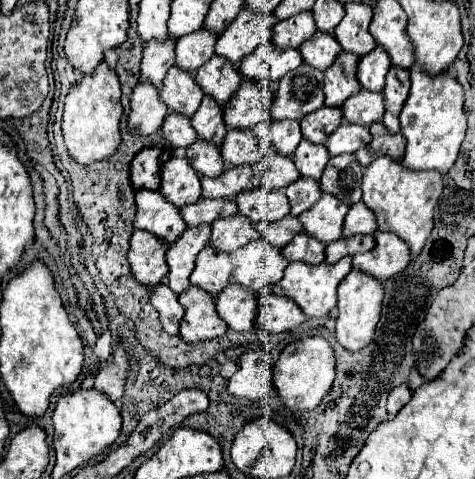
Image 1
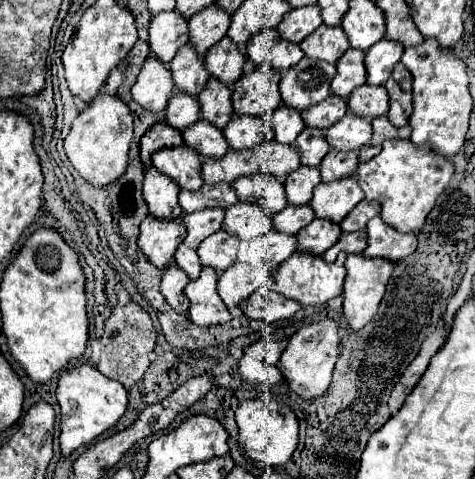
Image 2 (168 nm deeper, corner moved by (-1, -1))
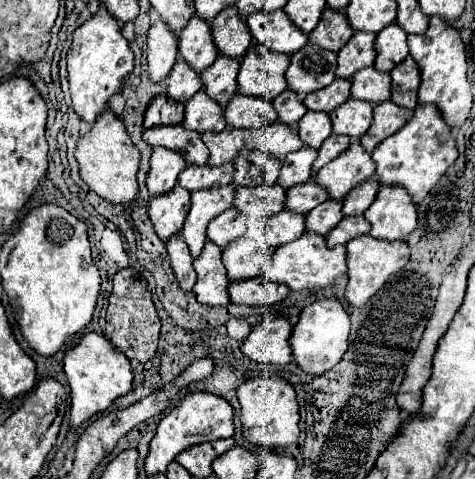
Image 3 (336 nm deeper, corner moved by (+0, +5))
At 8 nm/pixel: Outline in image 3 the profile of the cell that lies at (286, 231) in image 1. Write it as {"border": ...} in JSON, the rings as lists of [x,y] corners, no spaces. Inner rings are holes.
{"border":[[[313,179],[301,185],[295,185],[287,191],[287,201],[285,207],[289,207],[289,211],[307,215],[311,209],[315,209],[317,205],[321,205],[325,199],[329,199],[329,193],[315,183]]]}

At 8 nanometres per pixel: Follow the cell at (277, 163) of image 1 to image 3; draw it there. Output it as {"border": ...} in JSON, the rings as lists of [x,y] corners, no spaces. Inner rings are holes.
{"border":[[[273,121],[257,131],[253,131],[255,147],[261,151],[269,151],[283,159],[287,153],[293,153],[303,147],[295,125],[281,125],[281,121]]]}

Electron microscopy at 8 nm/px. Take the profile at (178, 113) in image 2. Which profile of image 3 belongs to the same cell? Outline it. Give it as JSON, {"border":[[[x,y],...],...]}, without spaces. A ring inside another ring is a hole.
{"border":[[[177,59],[177,63],[173,65],[173,69],[167,77],[167,85],[169,85],[167,95],[171,99],[179,99],[179,101],[193,97],[193,93],[197,93],[203,87],[199,73],[193,71],[191,65],[185,65],[185,61],[181,61],[181,59]]]}

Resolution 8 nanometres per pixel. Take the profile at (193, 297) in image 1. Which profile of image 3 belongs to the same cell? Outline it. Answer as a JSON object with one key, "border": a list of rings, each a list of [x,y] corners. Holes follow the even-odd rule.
{"border":[[[205,241],[205,247],[193,261],[193,267],[197,271],[197,283],[193,287],[197,301],[205,305],[229,305],[229,277],[221,263],[221,249],[213,241]]]}

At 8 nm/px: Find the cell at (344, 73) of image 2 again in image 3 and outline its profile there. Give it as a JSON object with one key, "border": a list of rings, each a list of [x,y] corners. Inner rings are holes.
{"border":[[[355,33],[349,43],[339,51],[337,77],[349,79],[357,69],[375,63],[375,37],[373,33]]]}

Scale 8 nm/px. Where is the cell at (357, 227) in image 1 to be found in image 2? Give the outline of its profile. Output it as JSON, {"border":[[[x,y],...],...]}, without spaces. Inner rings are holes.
{"border":[[[360,201],[360,203],[344,217],[344,221],[340,223],[340,229],[342,229],[344,233],[362,231],[362,229],[366,229],[366,223],[368,223],[372,217],[378,217],[378,215],[380,215],[378,203]]]}

